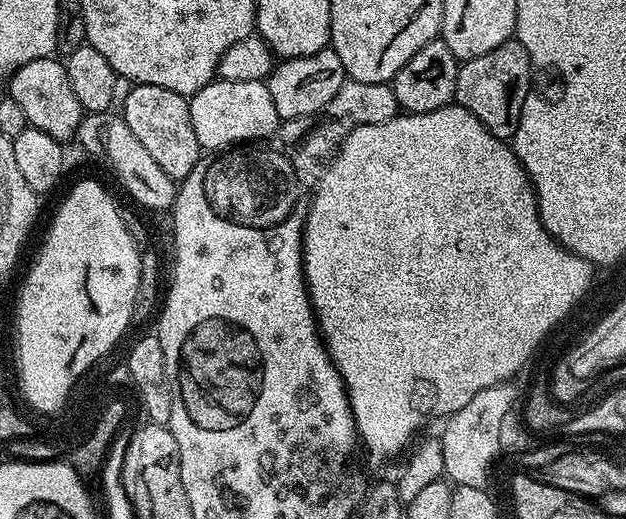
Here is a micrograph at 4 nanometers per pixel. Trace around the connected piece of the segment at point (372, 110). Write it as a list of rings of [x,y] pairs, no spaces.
[[[345,80],[342,88],[338,88],[338,96],[334,96],[326,114],[336,122],[320,122],[317,126],[311,126],[313,123],[307,118],[290,118],[282,126],[282,134],[284,130],[285,136],[292,142],[305,137],[300,150],[289,149],[287,156],[290,164],[296,169],[297,180],[306,188],[315,187],[328,170],[328,165],[336,158],[336,149],[341,141],[342,132],[362,124],[382,124],[386,120],[397,117],[398,107],[391,85],[362,84]]]

